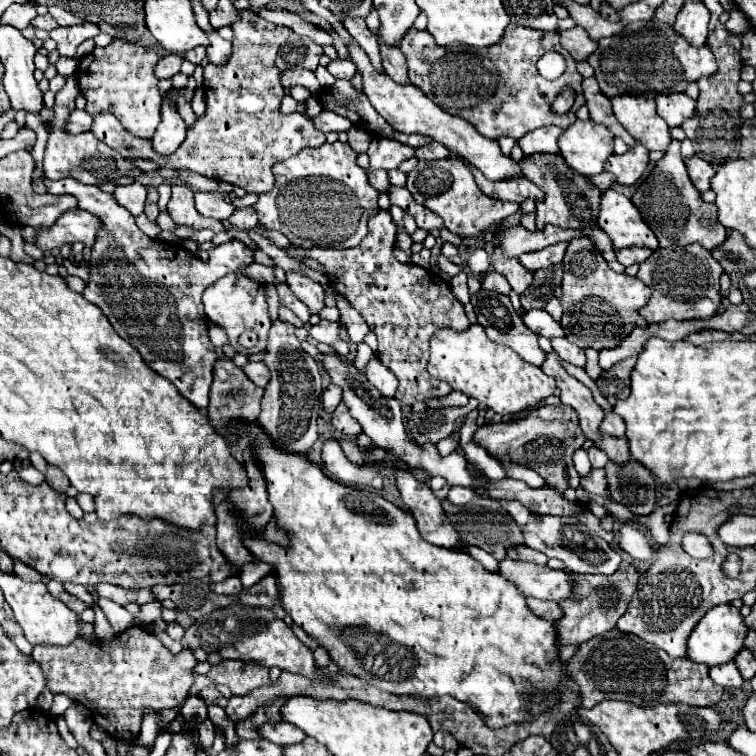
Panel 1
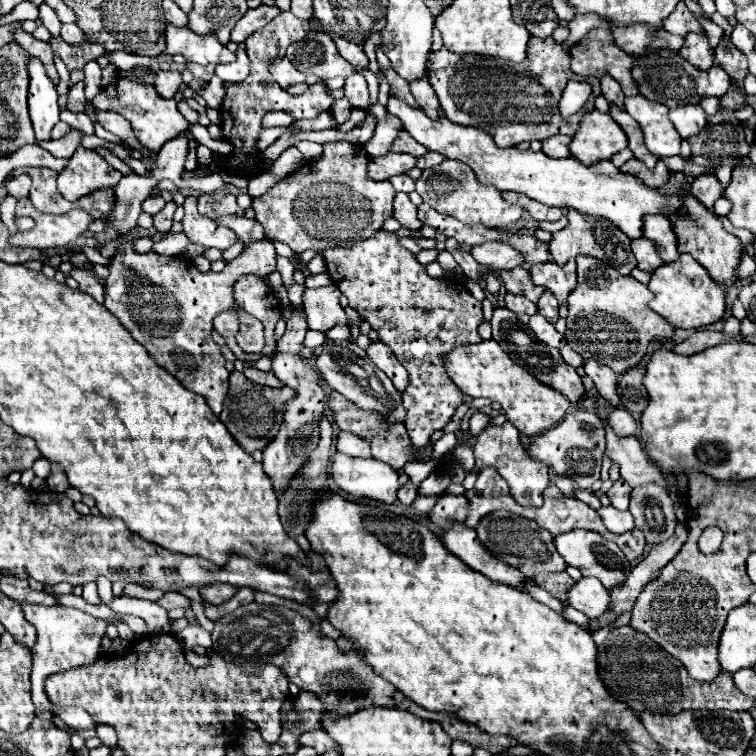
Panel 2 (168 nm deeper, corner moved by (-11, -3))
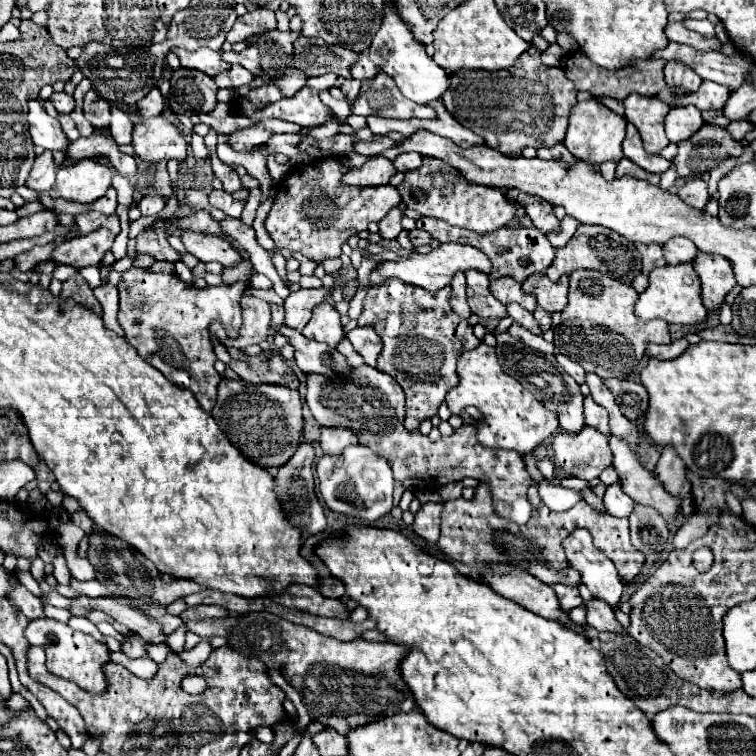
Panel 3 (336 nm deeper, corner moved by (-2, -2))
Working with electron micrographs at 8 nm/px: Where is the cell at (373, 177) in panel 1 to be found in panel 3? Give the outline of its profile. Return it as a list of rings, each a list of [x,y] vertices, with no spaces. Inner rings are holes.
[[[395,206],[395,208],[391,208],[391,212],[387,212],[387,216],[379,222],[379,234],[383,236],[383,238],[397,238],[399,236],[399,232],[403,230],[401,228],[401,218],[403,218],[403,214],[401,214],[401,208],[399,206]]]

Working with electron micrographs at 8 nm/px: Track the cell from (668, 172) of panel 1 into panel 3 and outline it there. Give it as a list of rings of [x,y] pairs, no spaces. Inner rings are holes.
[[[697,252],[693,268],[703,284],[703,304],[707,310],[715,310],[723,302],[725,294],[737,284],[731,262],[725,256]]]

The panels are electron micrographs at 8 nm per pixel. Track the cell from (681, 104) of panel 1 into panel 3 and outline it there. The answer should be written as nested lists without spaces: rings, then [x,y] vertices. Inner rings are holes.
[[[695,106],[671,108],[665,116],[665,132],[671,142],[681,142],[691,138],[703,124],[701,112]]]

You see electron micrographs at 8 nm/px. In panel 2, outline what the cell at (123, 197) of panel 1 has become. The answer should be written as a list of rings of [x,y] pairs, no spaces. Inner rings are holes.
[[[152,195],[148,197],[144,203],[142,203],[142,211],[148,213],[148,215],[156,215],[158,211],[162,211],[166,205],[166,201],[160,197],[160,195]]]

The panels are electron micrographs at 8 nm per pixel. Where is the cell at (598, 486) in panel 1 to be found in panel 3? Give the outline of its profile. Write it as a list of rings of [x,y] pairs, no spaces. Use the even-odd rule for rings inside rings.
[[[615,482],[607,488],[605,496],[603,496],[603,502],[605,502],[605,508],[607,508],[607,514],[611,516],[619,516],[619,518],[627,518],[631,514],[631,508],[633,508],[633,500],[621,490],[621,484]]]

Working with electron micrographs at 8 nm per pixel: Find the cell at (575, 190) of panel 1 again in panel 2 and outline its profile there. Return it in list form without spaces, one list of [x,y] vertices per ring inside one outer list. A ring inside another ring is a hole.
[[[566,211],[568,213],[568,225],[554,233],[552,241],[550,241],[550,255],[554,259],[554,263],[558,265],[566,265],[572,257],[578,257],[578,255],[590,255],[594,259],[600,259],[608,265],[612,265],[616,271],[620,271],[622,275],[630,275],[632,269],[636,267],[636,257],[630,249],[630,239],[620,231],[616,229],[610,221],[606,219],[596,219],[596,217],[586,217],[582,213],[576,213],[576,211]]]

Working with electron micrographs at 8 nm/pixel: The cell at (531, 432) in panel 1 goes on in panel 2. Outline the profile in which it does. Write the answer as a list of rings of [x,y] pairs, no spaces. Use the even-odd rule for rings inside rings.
[[[576,409],[564,417],[554,429],[546,431],[542,437],[536,437],[530,445],[528,455],[536,461],[542,461],[548,465],[556,475],[570,477],[578,489],[590,489],[590,485],[600,479],[600,467],[602,467],[602,455],[604,455],[604,425],[598,419],[598,415]]]

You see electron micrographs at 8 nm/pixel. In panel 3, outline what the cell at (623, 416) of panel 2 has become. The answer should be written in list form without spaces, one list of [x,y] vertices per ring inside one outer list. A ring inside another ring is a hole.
[[[587,398],[587,400],[585,400],[585,424],[597,428],[597,430],[599,430],[601,434],[605,434],[605,436],[611,436],[609,416],[607,416],[605,408],[601,408],[599,404],[593,402],[593,398]]]

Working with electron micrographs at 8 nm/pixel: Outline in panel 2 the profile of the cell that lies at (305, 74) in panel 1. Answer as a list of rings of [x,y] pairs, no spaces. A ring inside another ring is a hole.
[[[280,57],[278,61],[272,61],[270,73],[272,73],[274,81],[276,81],[282,89],[306,81],[306,75],[300,73],[296,67],[292,67],[292,63],[290,63],[286,57]]]

